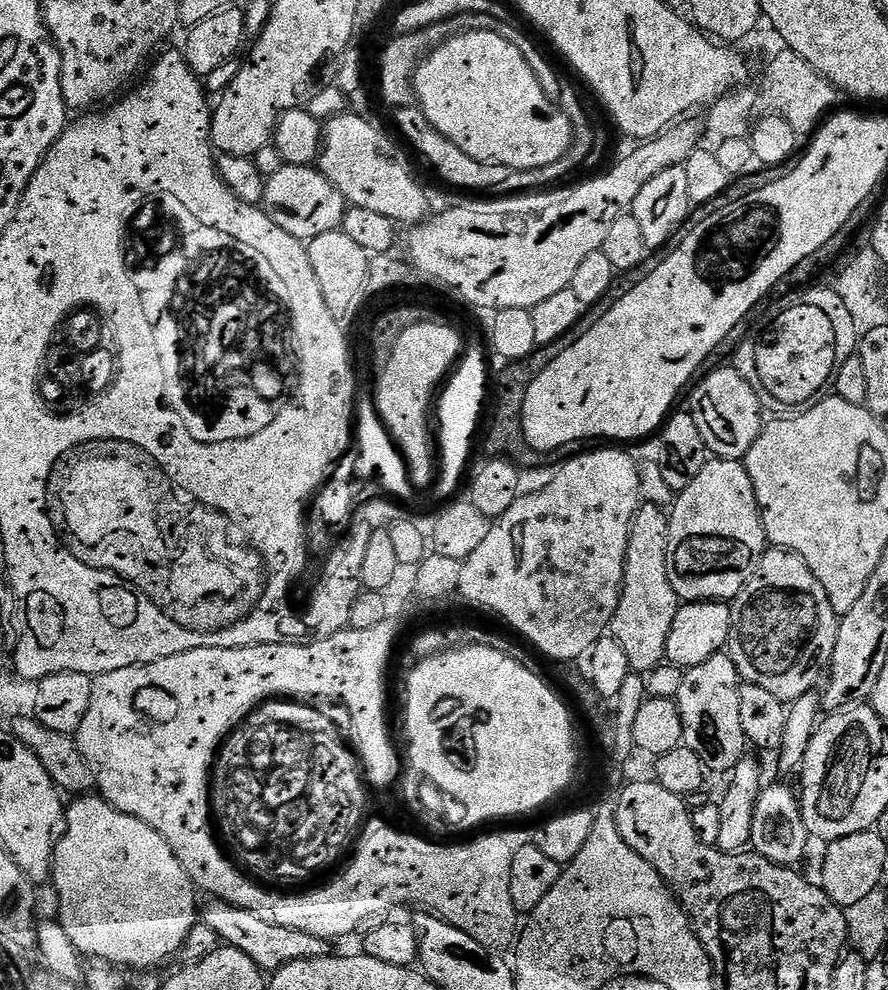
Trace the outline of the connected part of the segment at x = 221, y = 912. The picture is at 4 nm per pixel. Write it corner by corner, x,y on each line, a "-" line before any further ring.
213,899
208,903
212,904
206,905
205,908
203,905
202,908
202,923
218,933
227,947
242,950
242,954
246,954
246,958
250,958
250,962
254,962
254,966
258,966
265,974
274,973
282,966
290,966
290,962
333,955
333,941
302,934
302,930
290,930
290,926
266,922
266,918
228,904
225,900

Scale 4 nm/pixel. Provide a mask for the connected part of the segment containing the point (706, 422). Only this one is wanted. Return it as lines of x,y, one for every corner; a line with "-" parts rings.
732,366
710,373
700,385
698,384
691,389
693,392
690,411
694,422
698,422
698,430
702,430
702,438
709,453
721,460
743,461
750,446
758,442
760,432
766,423
760,399
756,397
754,390
750,390
746,378
737,374

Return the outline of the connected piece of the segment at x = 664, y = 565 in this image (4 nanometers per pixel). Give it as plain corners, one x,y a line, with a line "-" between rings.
641,503
632,519
630,542
626,552
624,585
618,610
612,619
610,635
626,650
633,673
650,674
666,660
666,640
682,601
670,586
668,547
670,546
669,513
657,504

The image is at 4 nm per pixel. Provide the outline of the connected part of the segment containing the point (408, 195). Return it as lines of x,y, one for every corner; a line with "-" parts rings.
353,114
335,116
322,128
322,147
318,157
320,173
335,186
353,208
375,210
400,226
415,226
429,215
424,188
404,160
395,160
380,145
373,121

